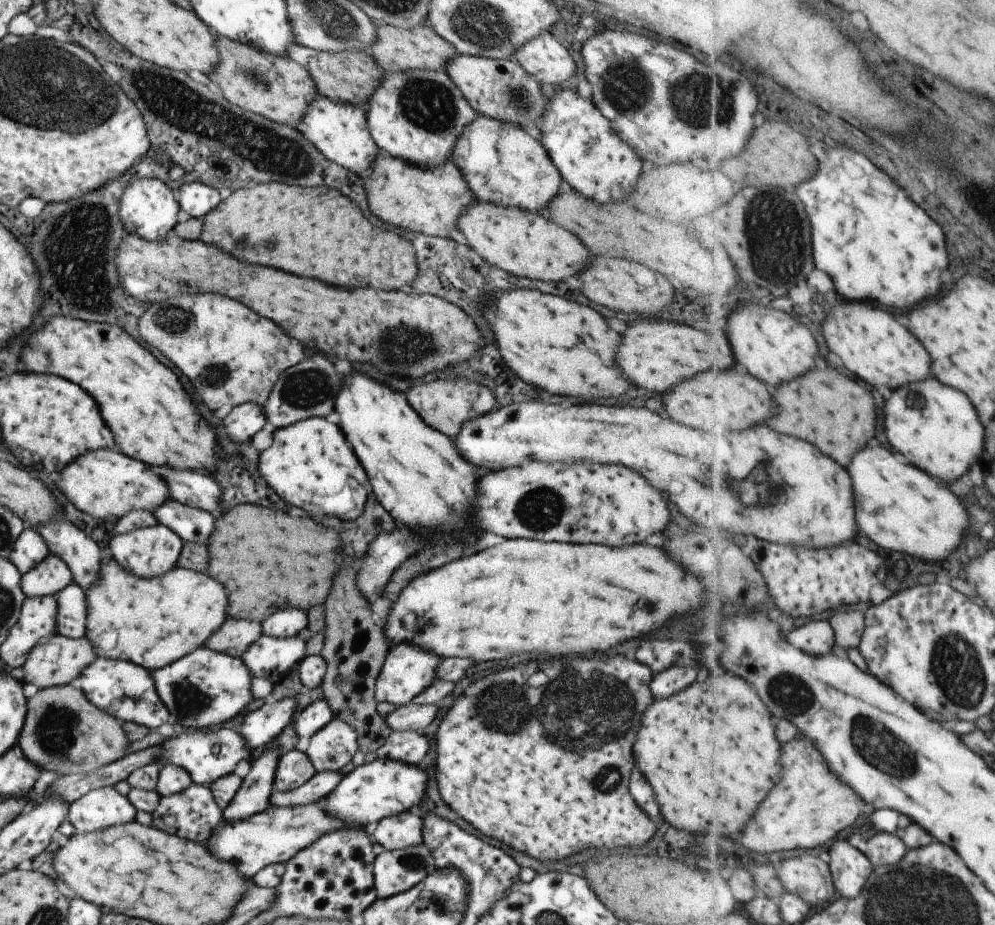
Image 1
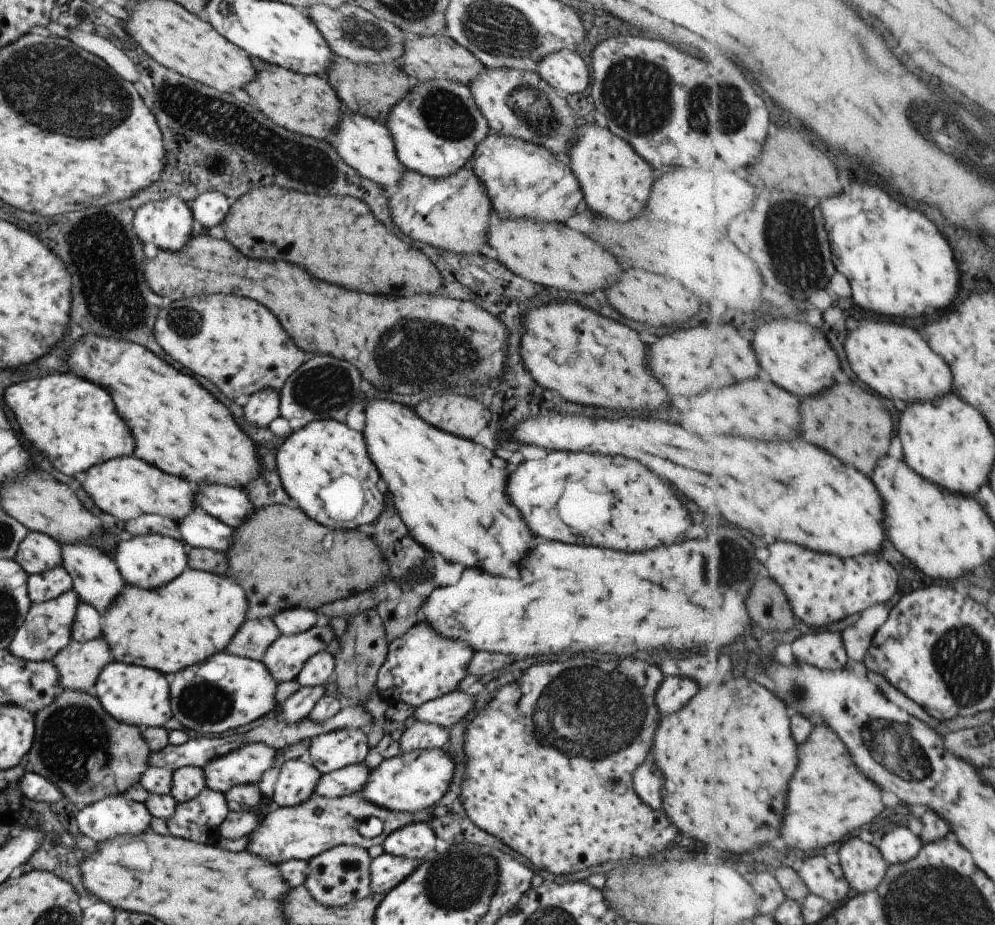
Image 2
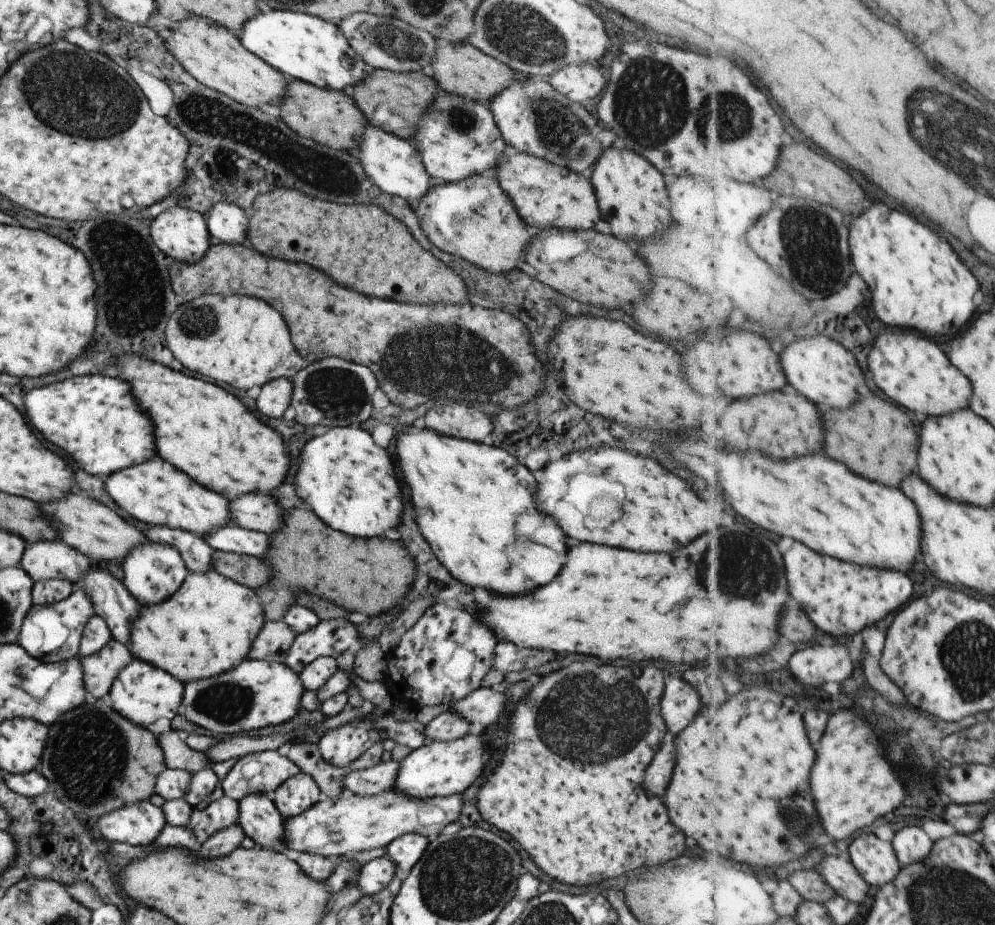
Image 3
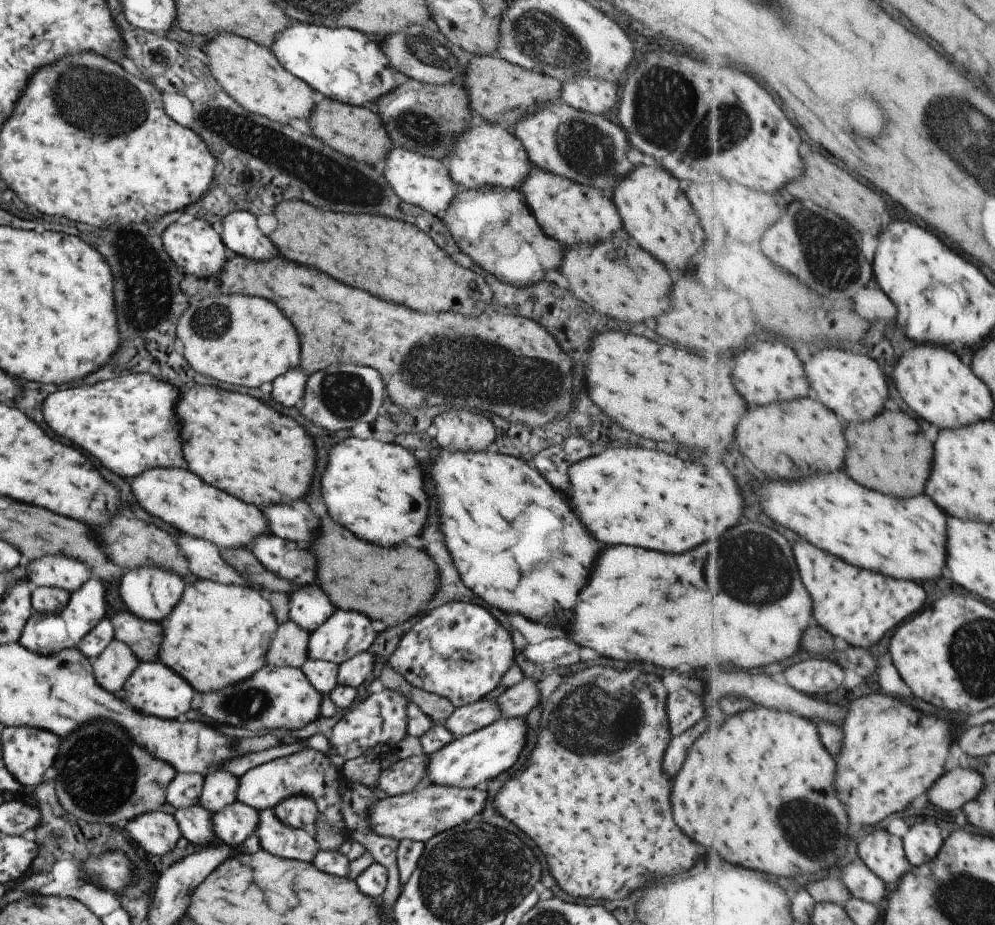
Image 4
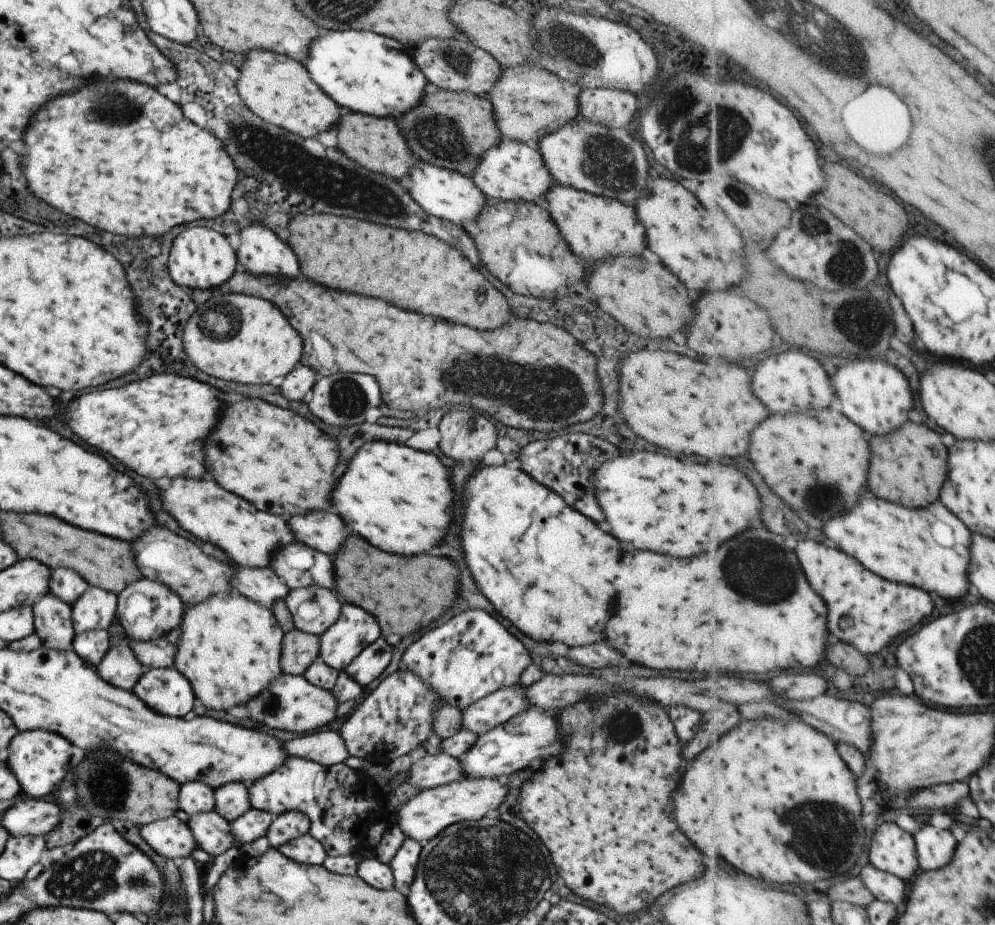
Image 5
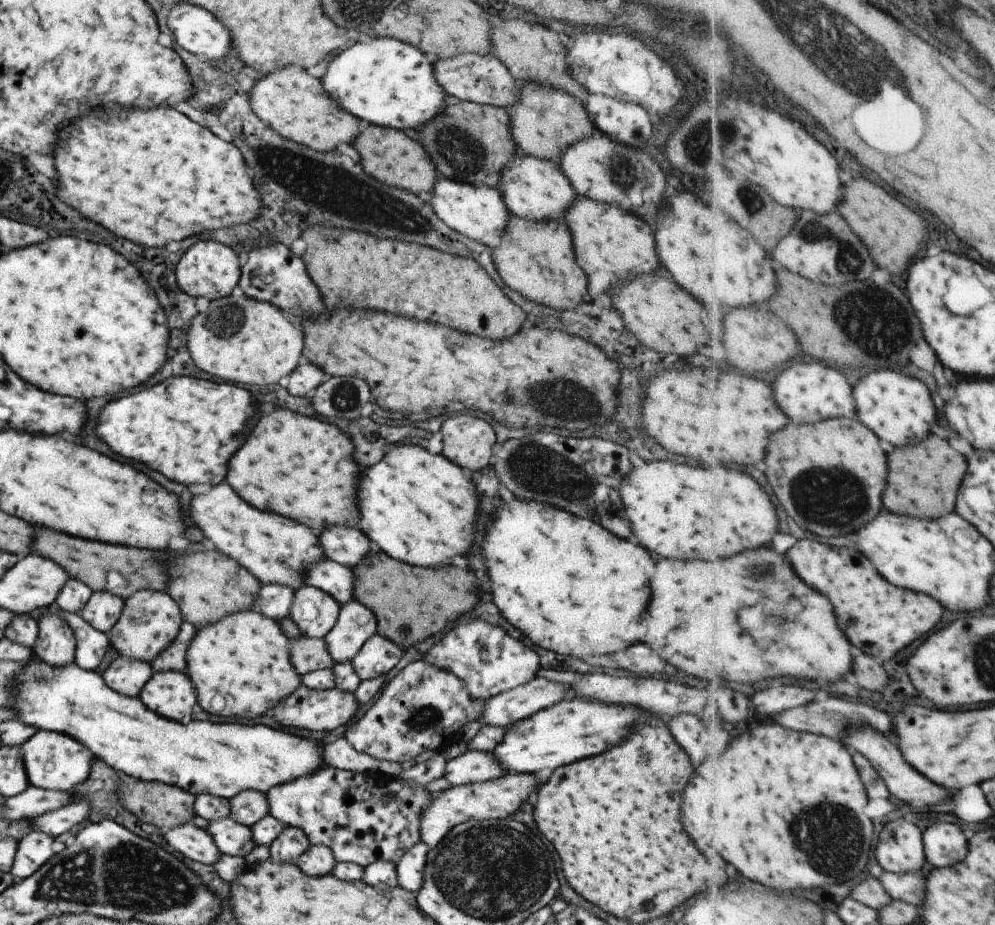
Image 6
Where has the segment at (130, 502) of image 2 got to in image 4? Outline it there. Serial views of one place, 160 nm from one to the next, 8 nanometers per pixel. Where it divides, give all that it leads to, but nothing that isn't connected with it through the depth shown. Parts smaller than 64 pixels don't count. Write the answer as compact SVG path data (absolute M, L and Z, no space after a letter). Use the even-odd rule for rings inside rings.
M145 470L143 476L133 478L131 490L145 512L157 516L180 533L203 539L219 549L247 549L256 536L269 533L261 510L257 512L255 506L223 494L213 486L207 486L189 470Z

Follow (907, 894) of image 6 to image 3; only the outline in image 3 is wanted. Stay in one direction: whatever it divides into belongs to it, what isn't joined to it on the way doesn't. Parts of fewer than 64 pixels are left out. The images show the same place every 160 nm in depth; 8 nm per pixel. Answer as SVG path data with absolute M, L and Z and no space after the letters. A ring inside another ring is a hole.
M829 855L821 862L818 869L837 895L853 902L861 904L865 902L869 892L874 892L868 880L860 873L860 870L857 870L851 860Z

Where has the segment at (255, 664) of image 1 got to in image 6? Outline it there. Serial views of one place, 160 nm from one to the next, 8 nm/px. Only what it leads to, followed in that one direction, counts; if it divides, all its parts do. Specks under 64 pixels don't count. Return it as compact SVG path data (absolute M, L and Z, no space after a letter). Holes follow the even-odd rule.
M355 598L340 605L333 628L322 638L325 641L329 656L335 663L350 661L363 643L376 633L376 618L366 606Z

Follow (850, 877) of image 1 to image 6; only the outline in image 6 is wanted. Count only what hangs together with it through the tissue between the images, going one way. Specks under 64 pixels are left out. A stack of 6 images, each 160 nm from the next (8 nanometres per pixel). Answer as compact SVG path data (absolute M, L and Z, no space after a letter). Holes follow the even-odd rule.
M903 818L884 825L881 840L874 851L875 858L884 871L907 874L923 870L928 858L921 829Z

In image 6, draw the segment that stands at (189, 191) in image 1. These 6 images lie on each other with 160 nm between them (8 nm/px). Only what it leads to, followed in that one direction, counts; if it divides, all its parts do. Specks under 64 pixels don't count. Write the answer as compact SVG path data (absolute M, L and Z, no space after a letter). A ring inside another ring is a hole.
M275 243L251 250L246 262L240 267L238 286L246 297L268 302L280 311L287 310L293 318L300 321L323 312L323 304L319 300L317 288L313 281L309 280L304 262L282 244Z

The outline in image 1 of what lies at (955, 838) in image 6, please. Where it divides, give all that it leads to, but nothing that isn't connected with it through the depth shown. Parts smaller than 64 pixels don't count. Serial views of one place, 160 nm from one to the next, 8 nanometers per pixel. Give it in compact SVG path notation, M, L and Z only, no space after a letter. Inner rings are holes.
M875 832L867 834L867 848L865 854L871 859L875 868L881 865L894 865L901 862L910 848L897 834Z

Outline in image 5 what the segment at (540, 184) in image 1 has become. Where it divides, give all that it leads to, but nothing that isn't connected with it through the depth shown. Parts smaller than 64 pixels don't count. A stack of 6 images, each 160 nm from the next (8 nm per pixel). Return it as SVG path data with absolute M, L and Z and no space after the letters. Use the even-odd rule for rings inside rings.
M554 184L545 198L549 216L555 220L571 252L579 256L585 266L591 266L603 256L637 256L645 248L643 226L637 220L635 210L617 200L591 196L559 184Z

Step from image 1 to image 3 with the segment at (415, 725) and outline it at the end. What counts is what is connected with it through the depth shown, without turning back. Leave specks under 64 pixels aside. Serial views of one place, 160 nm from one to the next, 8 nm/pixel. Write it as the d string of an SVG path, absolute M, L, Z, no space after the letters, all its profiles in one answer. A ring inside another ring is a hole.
M484 687L455 702L449 711L455 711L470 722L471 732L479 733L485 726L499 720L505 708L505 695Z

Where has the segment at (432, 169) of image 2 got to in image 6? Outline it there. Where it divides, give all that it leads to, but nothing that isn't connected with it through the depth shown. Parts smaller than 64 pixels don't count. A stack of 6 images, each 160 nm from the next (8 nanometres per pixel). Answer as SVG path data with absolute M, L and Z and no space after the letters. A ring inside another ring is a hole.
M519 152L502 169L496 190L511 216L528 221L545 218L545 220L559 222L563 220L565 210L577 198L576 192L573 192L571 184L567 182L567 177L560 171L558 162L536 159Z

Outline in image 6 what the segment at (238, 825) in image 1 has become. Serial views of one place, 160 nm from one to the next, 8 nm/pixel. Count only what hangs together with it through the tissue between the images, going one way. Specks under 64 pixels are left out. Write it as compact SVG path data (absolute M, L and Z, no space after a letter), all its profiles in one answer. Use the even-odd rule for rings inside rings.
M513 773L480 783L449 786L448 789L433 795L431 802L424 808L420 820L420 840L433 848L449 830L465 821L489 820L489 818L507 819L519 810L521 802L539 786L539 780L531 774Z

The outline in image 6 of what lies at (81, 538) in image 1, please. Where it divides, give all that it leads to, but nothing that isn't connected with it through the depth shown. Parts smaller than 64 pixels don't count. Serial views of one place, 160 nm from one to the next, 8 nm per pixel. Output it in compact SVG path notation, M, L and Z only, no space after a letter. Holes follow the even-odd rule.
M184 620L171 644L149 662L153 672L183 672L186 669L186 650L193 640L196 630L195 625Z

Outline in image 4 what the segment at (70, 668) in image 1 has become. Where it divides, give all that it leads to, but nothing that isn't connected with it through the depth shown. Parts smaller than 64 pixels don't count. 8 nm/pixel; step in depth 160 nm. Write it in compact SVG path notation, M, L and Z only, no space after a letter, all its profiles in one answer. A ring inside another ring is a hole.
M113 638L91 663L95 682L107 692L117 692L135 670L139 660L128 646Z

